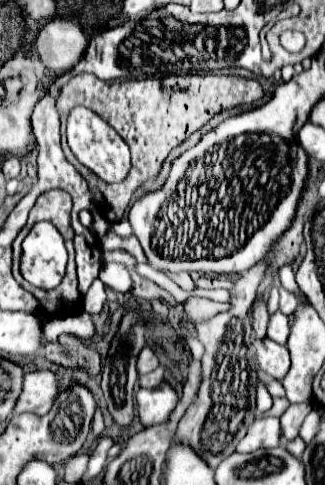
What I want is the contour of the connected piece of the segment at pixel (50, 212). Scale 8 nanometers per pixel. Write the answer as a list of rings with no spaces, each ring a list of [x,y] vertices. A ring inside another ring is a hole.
[[[46,191],[44,195],[38,197],[34,209],[32,209],[32,223],[38,221],[50,221],[54,223],[60,233],[64,235],[70,259],[68,263],[74,263],[74,229],[70,225],[70,209],[72,209],[72,197],[66,195],[64,191]]]

